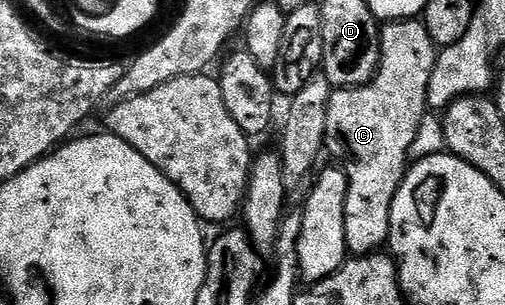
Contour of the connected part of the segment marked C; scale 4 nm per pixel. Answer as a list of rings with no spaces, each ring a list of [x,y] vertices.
[[[400,18],[386,23],[379,31],[379,67],[377,72],[371,77],[370,82],[364,86],[349,86],[346,88],[335,88],[331,91],[329,100],[329,116],[325,120],[327,129],[327,141],[325,143],[326,153],[332,154],[334,161],[347,173],[347,195],[345,196],[345,244],[352,255],[373,254],[382,251],[388,245],[391,237],[391,205],[393,196],[397,196],[397,188],[401,188],[403,178],[409,169],[409,159],[411,158],[411,145],[413,139],[419,134],[421,120],[428,117],[429,107],[427,105],[427,93],[429,92],[429,76],[433,76],[433,68],[437,57],[437,47],[435,41],[429,36],[429,32],[424,28],[422,21],[414,18]]]

